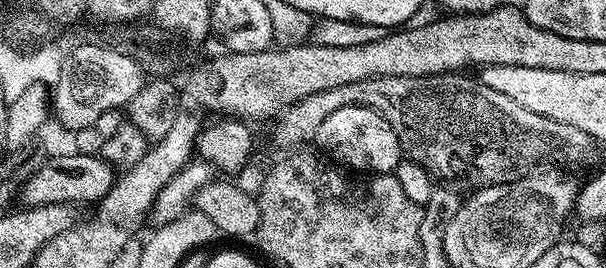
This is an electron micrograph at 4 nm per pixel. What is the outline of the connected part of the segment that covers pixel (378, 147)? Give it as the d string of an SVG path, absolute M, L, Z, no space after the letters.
M361 105L333 111L319 123L313 141L322 150L319 151L327 153L336 164L361 169L355 171L365 173L393 173L403 159L403 150L394 129L372 108L363 108Z

